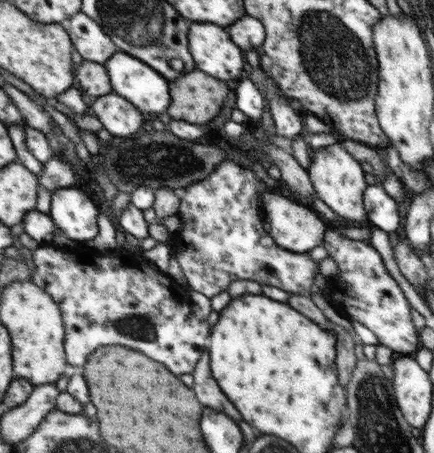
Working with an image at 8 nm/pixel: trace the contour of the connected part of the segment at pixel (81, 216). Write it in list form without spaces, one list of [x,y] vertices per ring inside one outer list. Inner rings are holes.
[[[74,187],[52,193],[49,216],[58,229],[78,243],[92,240],[98,234],[98,208],[84,192]]]

